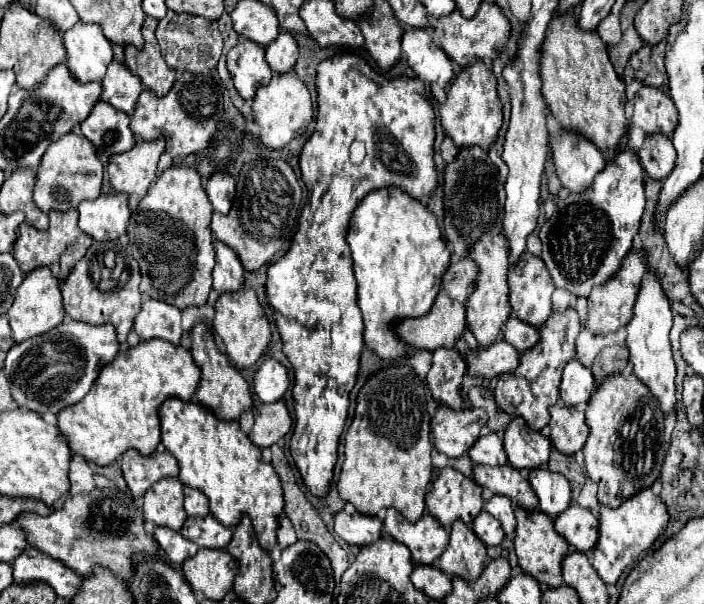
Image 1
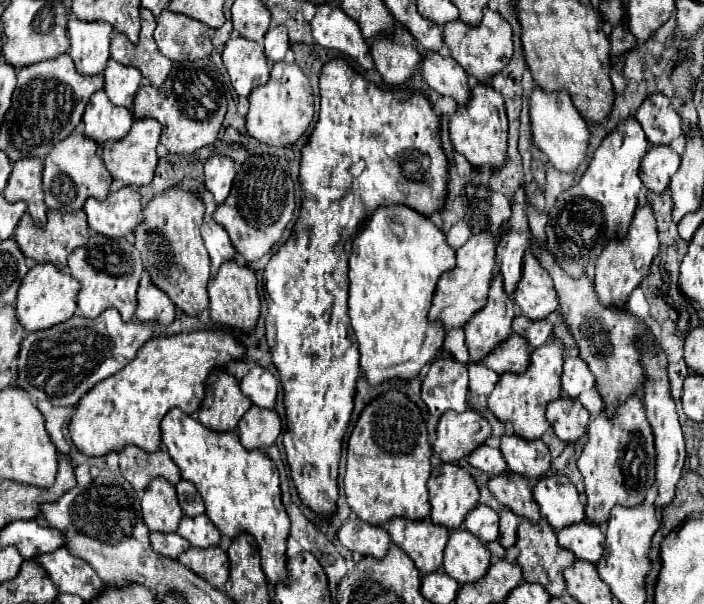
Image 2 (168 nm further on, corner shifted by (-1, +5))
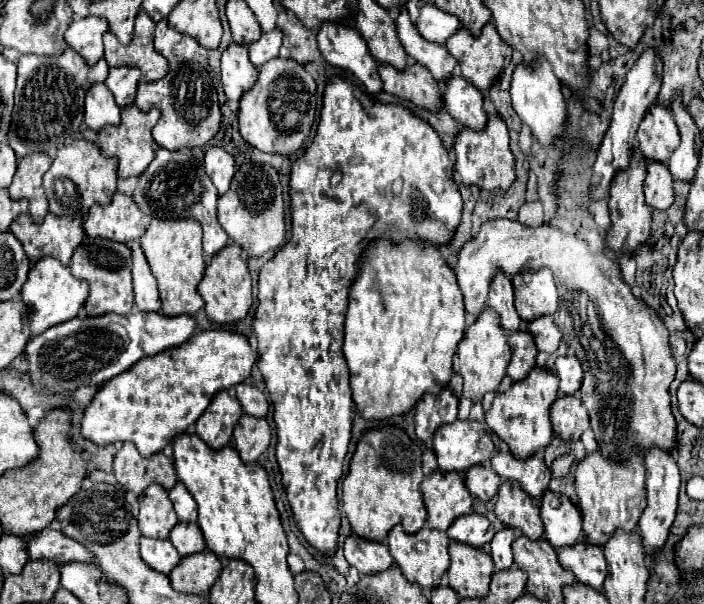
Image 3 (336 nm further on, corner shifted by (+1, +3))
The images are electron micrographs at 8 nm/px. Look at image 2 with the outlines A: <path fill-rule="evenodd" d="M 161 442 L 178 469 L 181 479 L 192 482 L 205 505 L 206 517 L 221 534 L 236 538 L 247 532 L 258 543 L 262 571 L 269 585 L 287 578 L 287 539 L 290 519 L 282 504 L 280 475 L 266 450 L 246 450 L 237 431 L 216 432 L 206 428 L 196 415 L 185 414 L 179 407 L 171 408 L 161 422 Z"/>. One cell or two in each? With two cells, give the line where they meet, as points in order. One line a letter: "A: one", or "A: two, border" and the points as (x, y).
A: one

